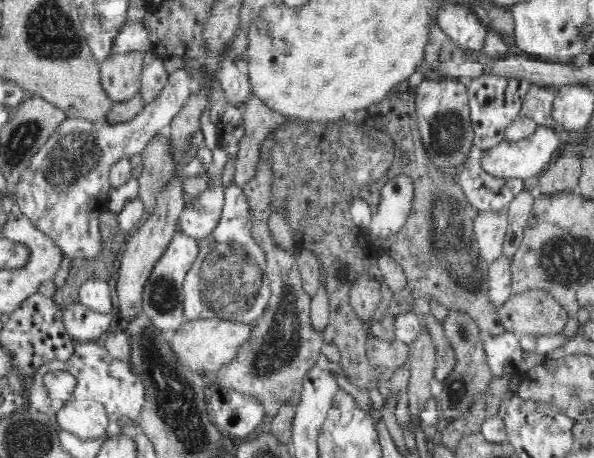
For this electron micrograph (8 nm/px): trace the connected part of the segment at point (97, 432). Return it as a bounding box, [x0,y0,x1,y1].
[58,400,109,440]

